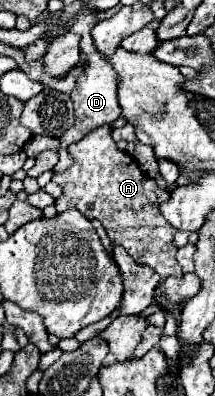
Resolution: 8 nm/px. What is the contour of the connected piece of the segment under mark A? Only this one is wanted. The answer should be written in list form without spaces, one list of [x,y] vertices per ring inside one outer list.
[[[109,126],[91,130],[79,142],[69,144],[67,150],[73,156],[73,166],[53,176],[53,182],[63,188],[63,194],[55,200],[57,212],[77,208],[89,220],[99,220],[109,240],[123,246],[137,262],[151,266],[161,276],[161,282],[169,276],[183,278],[183,270],[175,260],[177,246],[173,244],[177,228],[167,224],[159,212],[159,204],[169,200],[169,192],[159,188],[157,182],[141,170],[135,158],[117,148]]]

